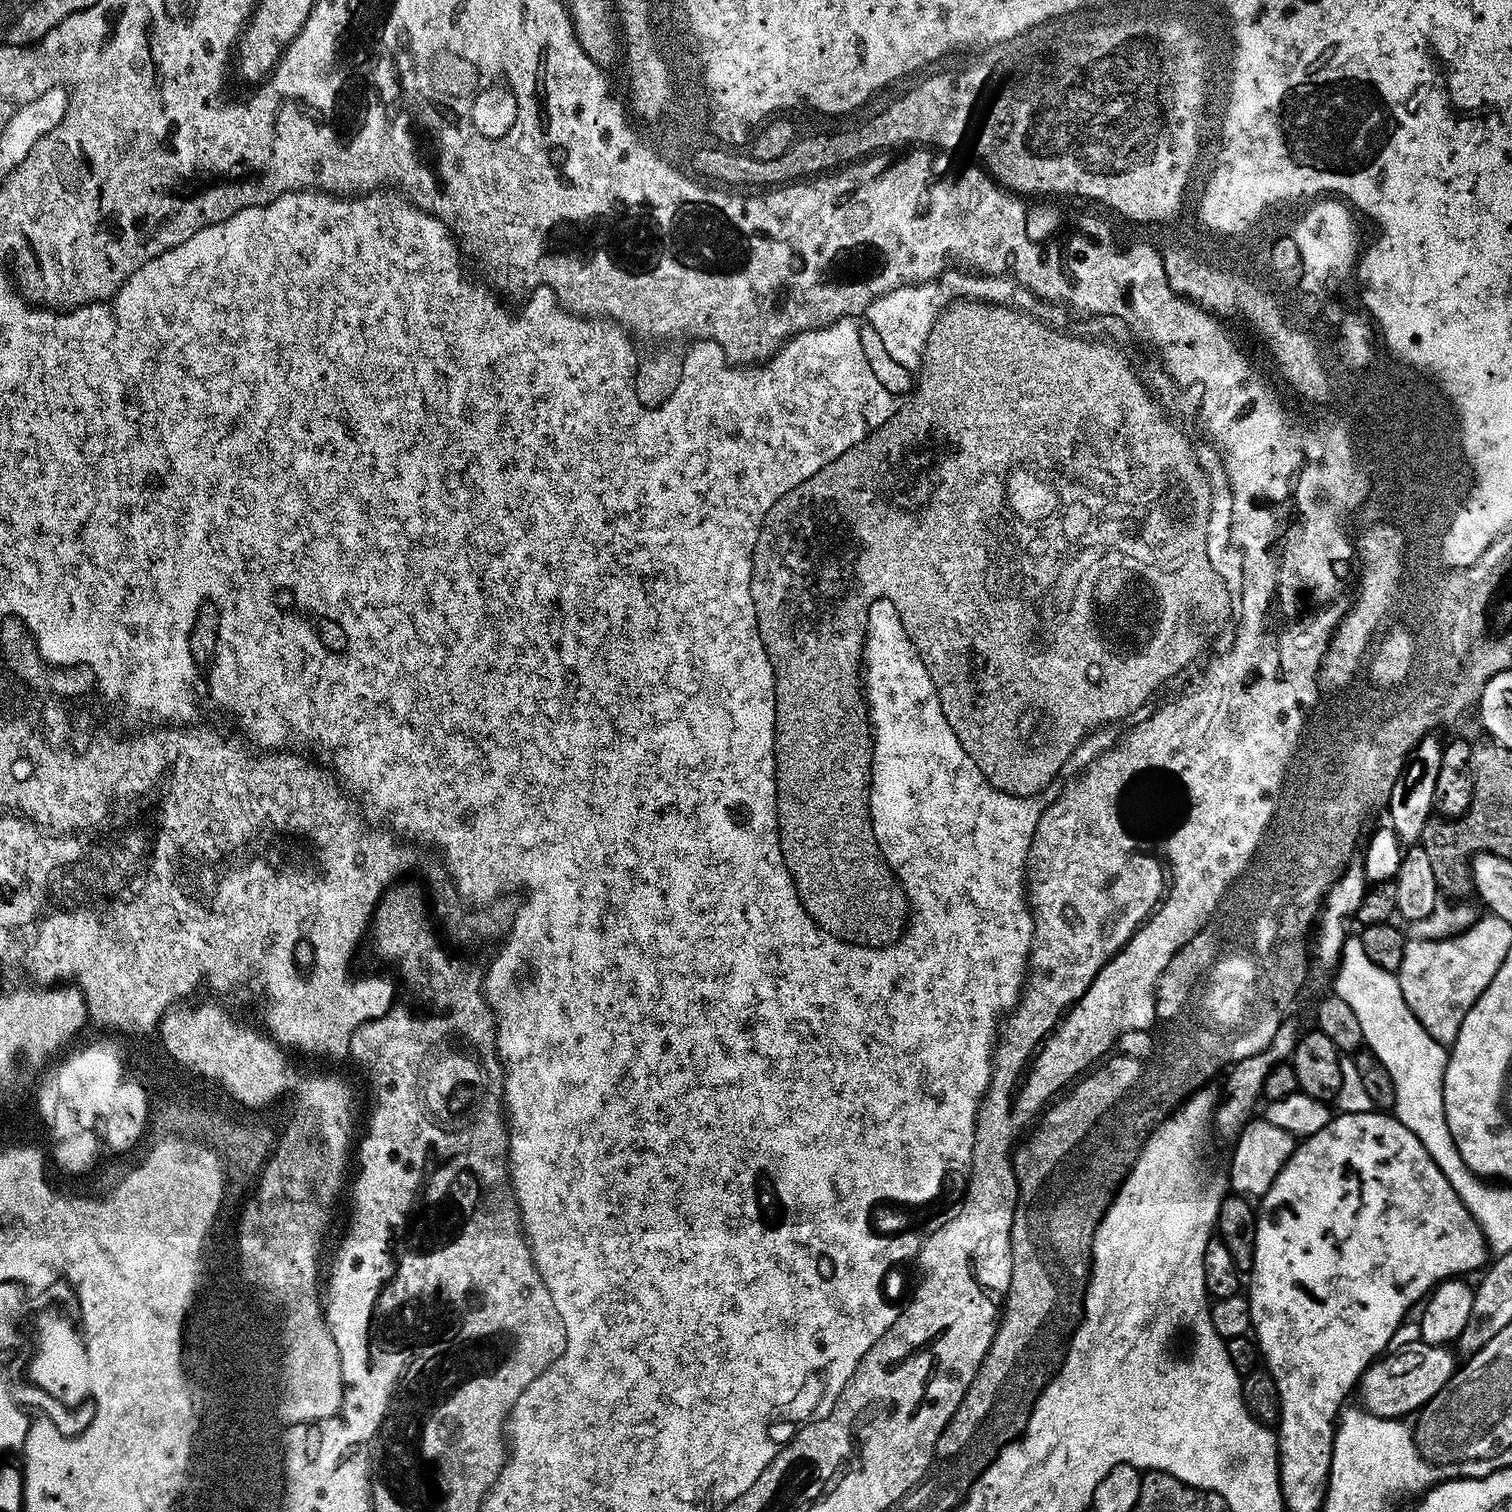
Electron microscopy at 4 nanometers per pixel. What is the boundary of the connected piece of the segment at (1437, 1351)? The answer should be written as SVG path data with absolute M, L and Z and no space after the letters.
M1421 1340L1412 1347L1372 1361L1364 1369L1358 1385L1363 1408L1385 1419L1403 1419L1408 1416L1406 1414L1417 1413L1455 1377L1458 1362L1448 1349L1445 1345L1429 1344Z

